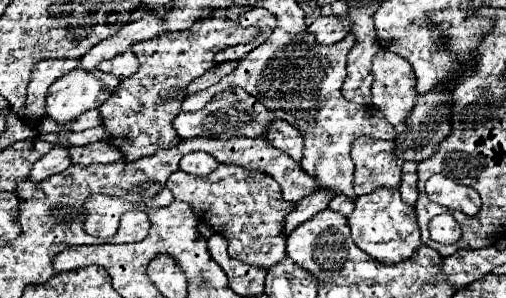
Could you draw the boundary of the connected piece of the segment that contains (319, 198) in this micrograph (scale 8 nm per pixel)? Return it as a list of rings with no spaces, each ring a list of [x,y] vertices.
[[[318,189],[318,191],[312,193],[310,197],[298,201],[298,203],[296,203],[296,209],[290,213],[290,217],[286,217],[286,225],[284,225],[284,227],[286,227],[286,233],[290,233],[294,227],[298,227],[300,223],[308,221],[308,219],[314,217],[316,213],[324,211],[324,209],[328,207],[330,199],[332,199],[330,193]]]

